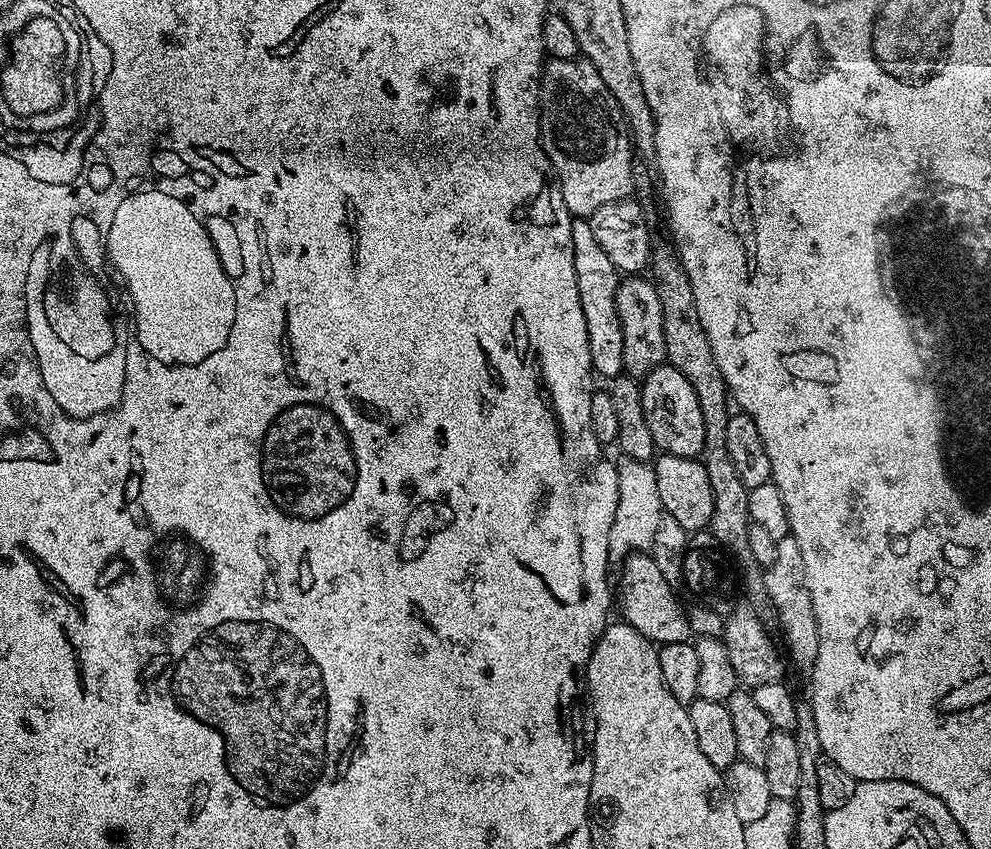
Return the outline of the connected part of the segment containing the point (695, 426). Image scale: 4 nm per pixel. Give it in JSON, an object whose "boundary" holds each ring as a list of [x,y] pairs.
{"boundary":[[[667,362],[647,372],[639,381],[639,386],[642,414],[646,414],[646,426],[650,426],[650,438],[654,438],[657,449],[670,456],[699,457],[704,451],[704,423],[694,386],[690,386],[680,371]]]}

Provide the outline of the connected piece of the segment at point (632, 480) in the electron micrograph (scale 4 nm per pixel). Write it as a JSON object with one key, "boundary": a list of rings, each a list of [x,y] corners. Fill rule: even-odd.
{"boundary":[[[624,458],[621,461],[616,464],[618,506],[614,510],[614,522],[610,526],[610,546],[608,547],[609,557],[616,562],[623,561],[625,556],[633,552],[651,549],[660,517],[665,515],[662,502],[658,498],[658,478],[655,467],[644,460]]]}

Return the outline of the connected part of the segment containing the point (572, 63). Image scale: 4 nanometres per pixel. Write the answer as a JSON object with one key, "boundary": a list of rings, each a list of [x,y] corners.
{"boundary":[[[549,59],[542,69],[542,88],[546,93],[546,114],[540,118],[540,145],[544,147],[566,210],[573,217],[587,218],[598,206],[606,206],[606,202],[631,197],[634,152],[626,143],[621,125],[619,128],[612,121],[613,109],[606,99],[598,70],[586,59]]]}

